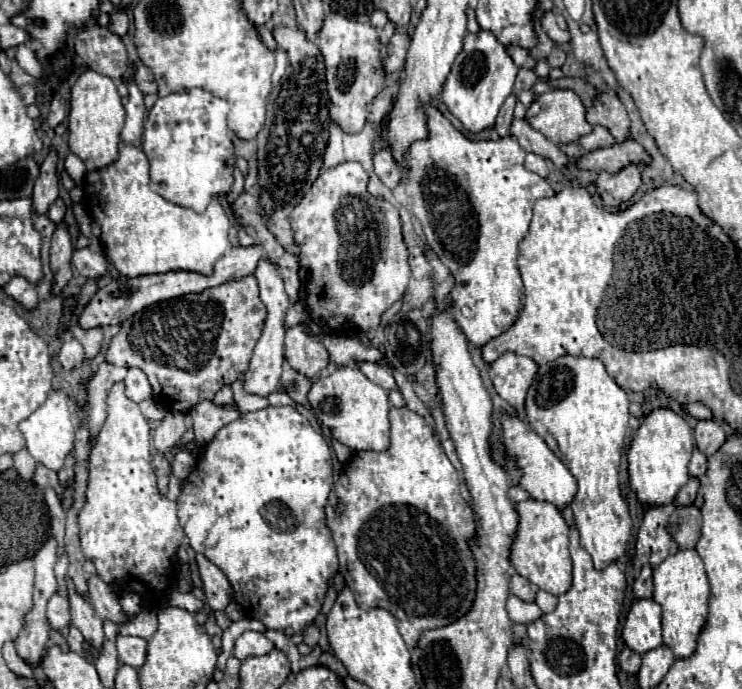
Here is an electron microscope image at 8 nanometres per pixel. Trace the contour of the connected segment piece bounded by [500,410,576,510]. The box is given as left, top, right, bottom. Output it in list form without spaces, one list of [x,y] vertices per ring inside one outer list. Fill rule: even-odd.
[[[500,412],[500,422],[502,422],[502,442],[504,442],[504,454],[506,458],[514,458],[516,464],[522,470],[522,478],[518,486],[526,490],[534,500],[548,500],[560,510],[572,502],[576,494],[576,480],[570,476],[570,470],[550,452],[546,442],[518,416],[512,416],[508,412]]]

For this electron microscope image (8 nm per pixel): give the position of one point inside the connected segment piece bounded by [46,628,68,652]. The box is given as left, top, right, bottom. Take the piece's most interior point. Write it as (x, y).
(56, 637)

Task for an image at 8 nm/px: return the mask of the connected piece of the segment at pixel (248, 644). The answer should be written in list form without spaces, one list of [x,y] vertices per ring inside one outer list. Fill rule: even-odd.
[[[244,632],[234,646],[234,656],[244,660],[250,656],[262,656],[266,652],[272,652],[274,644],[260,632]]]

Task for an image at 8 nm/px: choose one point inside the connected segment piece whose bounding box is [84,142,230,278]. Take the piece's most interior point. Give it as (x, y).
(142, 233)

